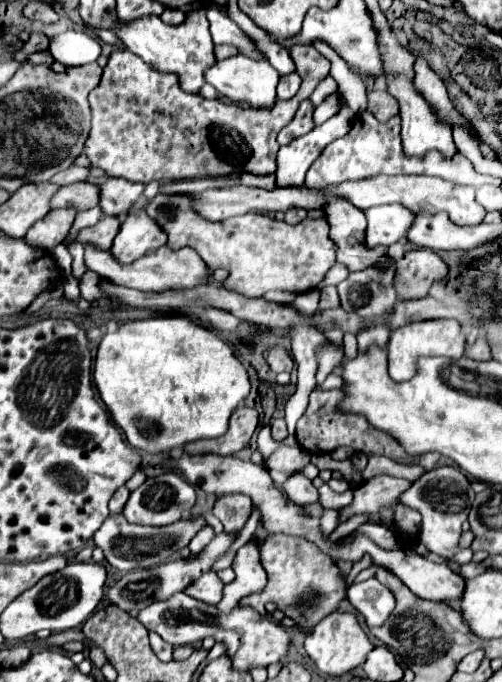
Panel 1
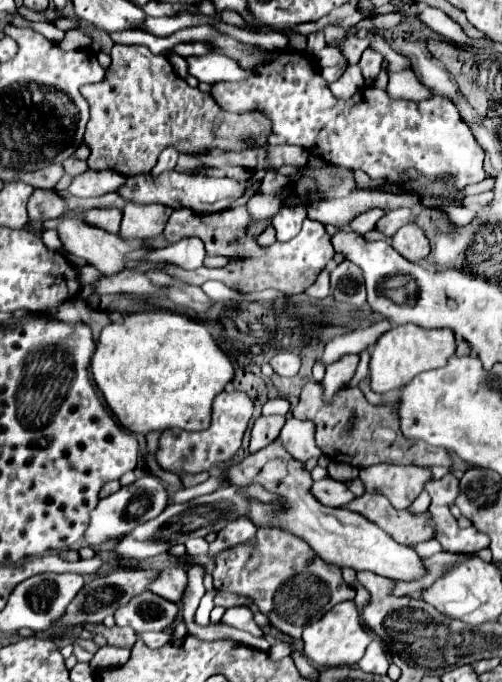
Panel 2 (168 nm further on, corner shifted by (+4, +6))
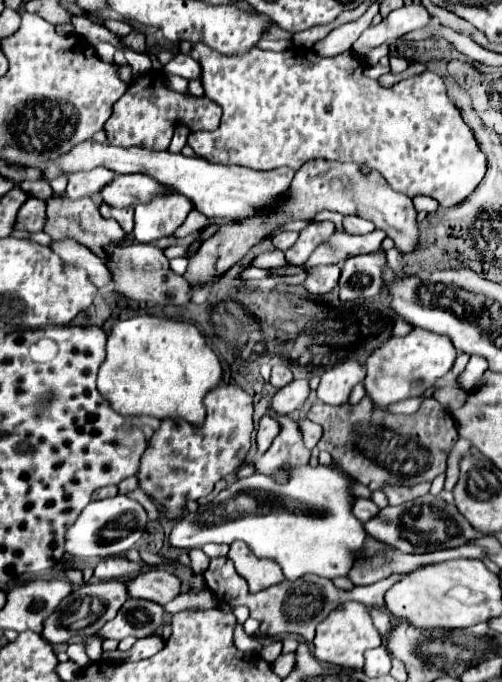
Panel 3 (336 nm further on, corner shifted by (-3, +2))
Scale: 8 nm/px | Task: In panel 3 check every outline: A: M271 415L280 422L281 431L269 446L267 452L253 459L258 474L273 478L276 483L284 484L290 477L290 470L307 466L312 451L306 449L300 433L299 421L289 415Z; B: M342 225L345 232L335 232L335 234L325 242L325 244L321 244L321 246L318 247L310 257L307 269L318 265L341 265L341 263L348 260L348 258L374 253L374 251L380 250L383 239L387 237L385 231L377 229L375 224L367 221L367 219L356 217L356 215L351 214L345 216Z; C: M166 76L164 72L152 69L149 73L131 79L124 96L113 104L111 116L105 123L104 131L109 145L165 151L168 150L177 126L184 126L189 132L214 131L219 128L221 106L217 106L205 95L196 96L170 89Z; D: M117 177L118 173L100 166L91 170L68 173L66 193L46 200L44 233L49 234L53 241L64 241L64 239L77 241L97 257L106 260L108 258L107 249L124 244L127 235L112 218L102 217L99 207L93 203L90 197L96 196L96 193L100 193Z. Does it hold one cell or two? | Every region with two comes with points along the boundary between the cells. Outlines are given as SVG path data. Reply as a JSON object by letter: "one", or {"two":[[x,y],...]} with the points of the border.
{"A":"one","B":{"two":[[376,228],[365,234],[345,232]]},"C":"one","D":{"two":[[65,193],[70,199],[89,198]]}}

